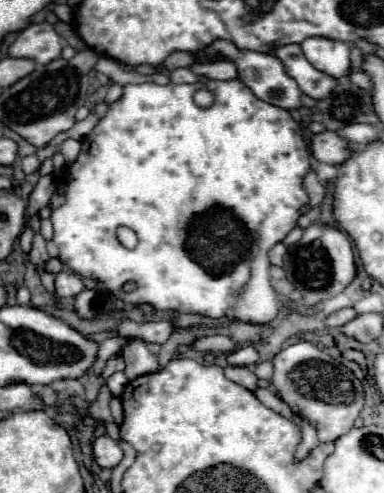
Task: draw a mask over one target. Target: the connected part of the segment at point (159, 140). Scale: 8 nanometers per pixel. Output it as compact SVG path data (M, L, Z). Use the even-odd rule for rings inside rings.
M207 80L205 84L195 82L195 84L165 84L165 86L145 82L145 84L135 84L135 86L129 84L123 90L125 90L123 98L119 102L111 104L109 112L99 120L99 124L93 128L93 132L81 140L81 152L79 152L77 160L73 164L65 166L67 202L63 206L55 208L51 214L51 224L55 230L53 242L61 250L59 252L61 262L81 276L91 276L91 278L101 280L119 300L125 300L131 304L147 302L147 304L155 306L157 310L195 312L195 314L203 314L203 316L211 316L211 318L221 318L227 314L229 318L237 318L237 320L253 322L253 324L271 322L279 312L281 298L273 292L271 282L269 282L269 266L271 264L267 260L267 250L285 238L285 226L287 226L287 232L291 228L295 228L295 220L299 218L299 208L307 202L307 194L301 186L301 180L309 170L309 156L311 154L307 150L307 142L303 138L301 126L293 120L293 116L287 110L259 100L241 80L225 80L225 82ZM199 88L207 88L215 96L213 106L199 108L193 102L193 94ZM119 226L127 226L137 234L139 244L133 250L127 250L117 240L115 230ZM127 282L135 282L137 290L125 292L123 286Z

